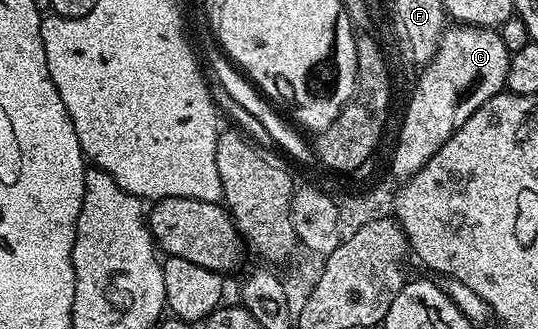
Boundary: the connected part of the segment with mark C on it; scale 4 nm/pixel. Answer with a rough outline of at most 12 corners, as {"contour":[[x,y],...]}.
{"contour":[[445,30],[400,123],[391,174],[421,171],[505,90],[499,30]]}

